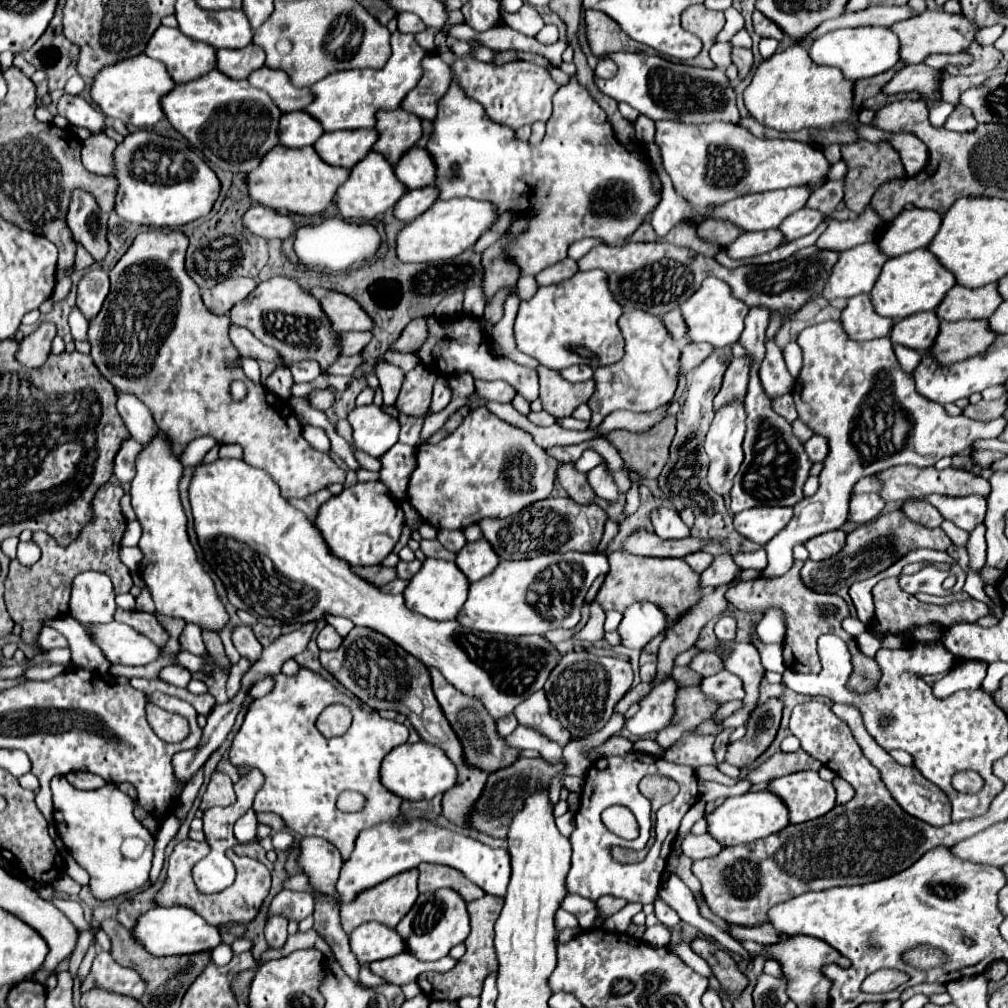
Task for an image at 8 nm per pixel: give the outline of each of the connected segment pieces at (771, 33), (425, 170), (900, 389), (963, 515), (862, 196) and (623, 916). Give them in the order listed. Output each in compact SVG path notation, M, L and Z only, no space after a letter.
M759 10L753 12L753 28L763 38L775 38L775 40L783 40L785 38L785 32L775 22L765 18Z
M413 146L407 150L395 166L395 176L405 184L407 190L423 188L433 184L433 160L425 148Z
M829 320L805 328L797 336L797 344L803 350L803 368L797 376L797 386L793 388L793 400L799 412L799 420L807 424L815 434L821 434L829 440L829 454L823 460L823 470L819 474L819 490L813 496L797 502L797 506L793 506L795 516L789 522L789 526L781 530L781 534L777 534L777 538L773 538L765 546L767 568L761 572L761 576L767 578L783 576L793 566L793 546L803 544L805 540L817 534L841 528L841 524L847 520L849 492L859 478L871 476L875 472L899 464L913 464L919 468L933 466L939 458L953 456L963 448L971 446L975 438L997 438L1005 428L1005 418L979 422L963 414L949 416L939 402L931 402L917 394L915 382L899 366L889 338L877 338L863 344L849 342L849 338L845 338L845 332L841 330L841 324Z
M929 496L923 498L925 502L933 504L935 508L939 508L939 512L943 514L945 520L953 522L957 528L965 528L965 532L973 532L975 526L979 526L985 518L985 510L987 510L987 498L980 496L967 496L959 498L941 498L941 496Z
M857 140L855 144L843 144L841 152L843 152L843 160L849 166L847 180L845 180L847 182L845 204L857 216L865 212L865 208L869 206L869 200L871 200L871 196L873 196L873 192L877 190L879 184L905 176L905 168L901 166L897 152L889 144L873 144L873 142L867 142L867 140Z
M627 904L623 910L619 910L617 914L609 916L605 922L603 922L603 930L607 932L625 932L631 924L631 918L641 912L641 904Z

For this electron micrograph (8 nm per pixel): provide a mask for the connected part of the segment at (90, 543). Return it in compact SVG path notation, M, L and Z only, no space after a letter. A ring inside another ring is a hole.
M103 484L97 494L93 496L93 516L89 524L83 526L81 534L75 542L69 546L59 546L53 542L45 532L35 532L33 540L41 548L41 560L33 566L23 566L17 560L11 560L9 564L9 576L5 580L5 602L11 618L23 626L23 642L39 648L37 636L41 628L45 626L45 620L53 620L57 616L65 616L69 612L69 596L71 596L71 584L73 578L85 570L97 570L105 572L115 586L115 594L129 592L133 582L129 576L127 566L119 558L121 538L127 528L127 520L121 514L119 500L123 496L123 488L119 484Z

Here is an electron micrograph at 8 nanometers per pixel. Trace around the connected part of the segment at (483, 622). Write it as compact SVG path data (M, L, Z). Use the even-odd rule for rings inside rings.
M543 554L543 556L537 556L535 560L519 560L519 562L501 560L499 566L489 576L481 578L469 586L469 598L463 604L461 612L457 614L457 622L465 628L493 632L493 634L505 634L505 636L545 634L547 630L553 630L553 628L573 628L579 622L579 610L581 610L581 602L585 600L585 592L577 594L573 610L561 622L549 622L549 620L541 618L537 614L537 610L533 610L525 602L527 588L537 580L537 574L548 567L546 564L553 564L559 560L567 562L567 558L569 558L567 554L561 554L561 556L559 554Z

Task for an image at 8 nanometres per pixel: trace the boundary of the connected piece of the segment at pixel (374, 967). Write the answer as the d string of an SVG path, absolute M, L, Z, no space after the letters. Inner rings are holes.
M401 952L397 956L391 956L391 958L385 958L385 960L377 960L373 964L369 964L371 972L381 976L387 984L393 984L393 986L405 986L409 982L415 982L419 974L423 972L431 972L431 970L437 970L437 972L447 972L455 966L457 960L445 956L441 960L435 960L435 962L421 962L417 958L411 958L409 952Z

